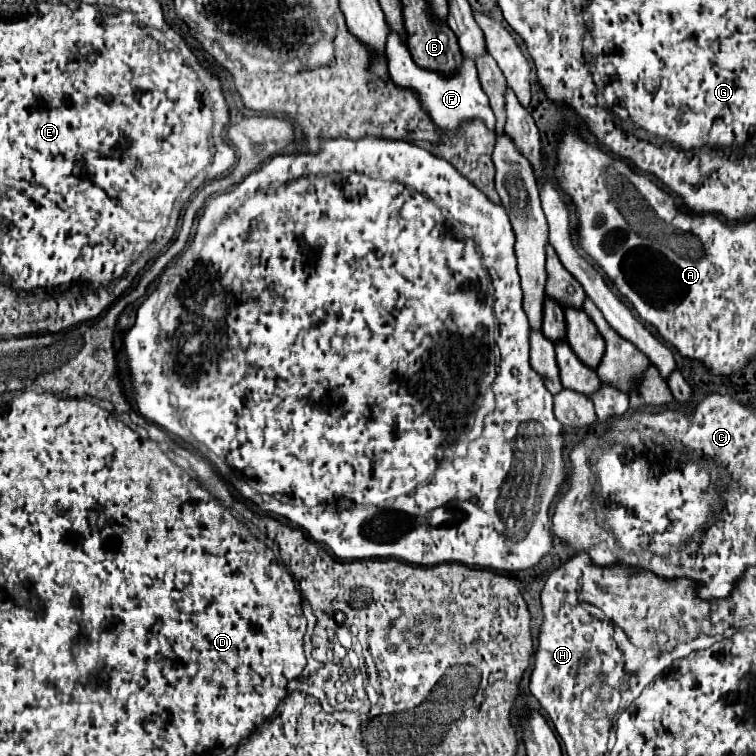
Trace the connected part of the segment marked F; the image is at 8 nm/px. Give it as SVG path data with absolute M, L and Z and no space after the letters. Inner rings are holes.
M393 31L389 33L385 53L389 59L391 81L401 89L413 89L413 93L417 93L417 97L421 101L421 107L425 107L425 113L429 113L429 117L433 117L433 123L437 127L447 129L447 131L457 131L465 121L483 121L489 131L495 131L495 115L489 109L489 99L487 99L485 91L481 89L481 83L477 79L477 69L471 59L463 57L463 63L461 63L457 75L447 79L441 73L417 67L415 61L411 59L407 45L401 43L401 37Z

